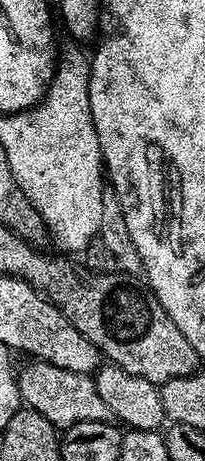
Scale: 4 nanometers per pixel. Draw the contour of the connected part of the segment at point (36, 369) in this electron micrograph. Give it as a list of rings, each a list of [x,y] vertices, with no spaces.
[[[44,362],[29,363],[33,364],[20,369],[17,377],[22,401],[39,414],[43,414],[43,418],[47,418],[47,422],[51,422],[54,428],[64,430],[79,422],[113,420],[111,410],[107,410],[107,402],[99,398],[97,381],[92,375],[63,370],[59,366]]]

